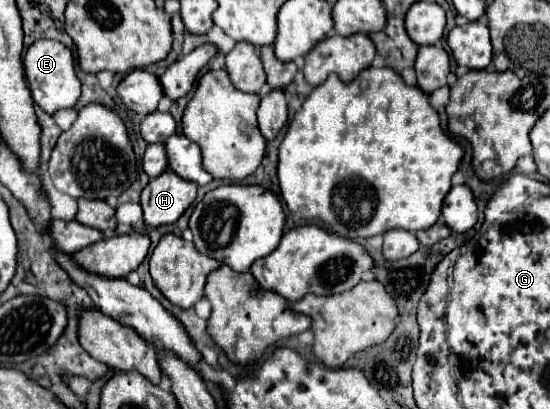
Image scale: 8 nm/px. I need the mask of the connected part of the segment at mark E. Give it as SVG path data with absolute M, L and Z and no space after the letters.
M38 41L30 49L26 49L24 57L24 71L26 81L32 91L32 99L46 111L48 115L54 115L60 109L72 109L80 97L80 79L74 71L74 55L72 51L58 43L58 41Z

